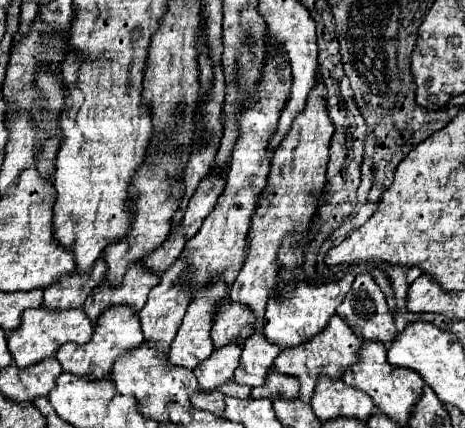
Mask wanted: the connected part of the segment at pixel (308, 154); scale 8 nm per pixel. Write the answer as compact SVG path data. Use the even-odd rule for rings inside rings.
M319 78L315 88L307 96L307 104L303 112L293 120L291 130L283 138L283 142L275 148L271 160L271 178L269 188L265 188L265 202L261 202L255 218L253 218L253 236L249 242L249 252L245 264L231 286L229 298L231 302L241 302L253 308L257 316L255 330L263 330L263 312L269 300L269 294L275 290L279 280L279 262L277 262L277 248L281 246L283 236L295 230L305 230L309 226L311 216L317 210L317 196L325 186L325 170L329 160L329 144L335 132L333 122L329 120L327 112L327 92Z

